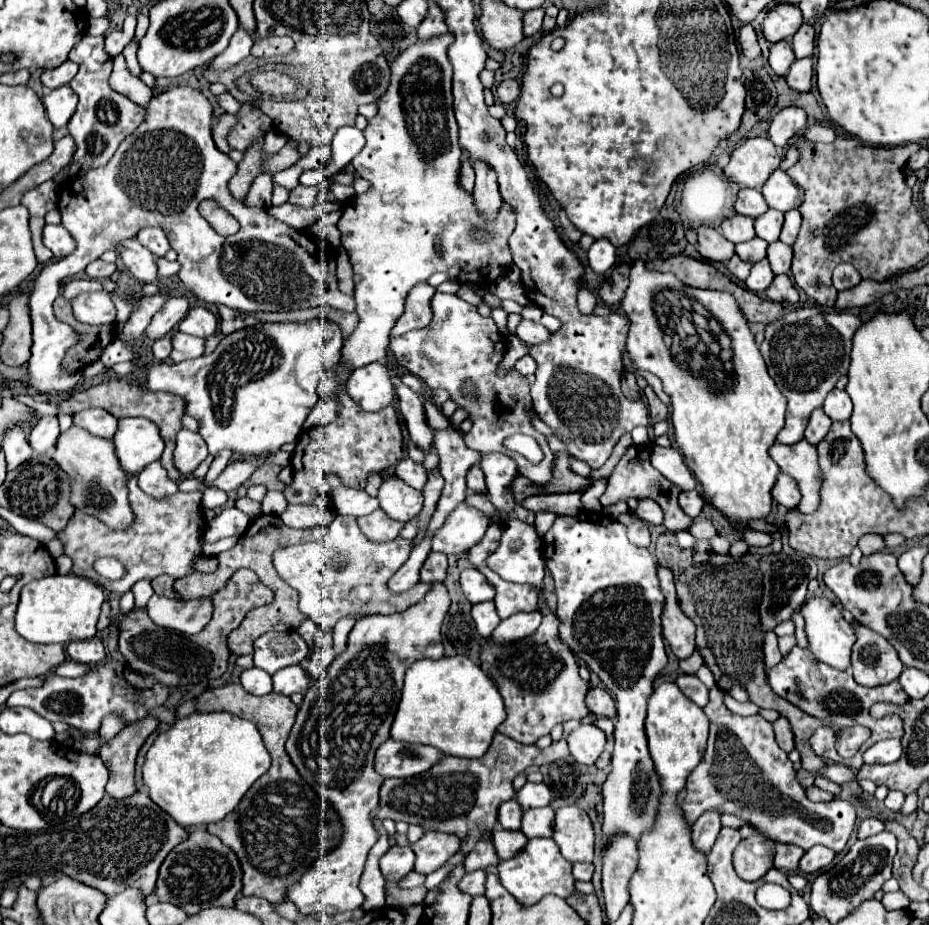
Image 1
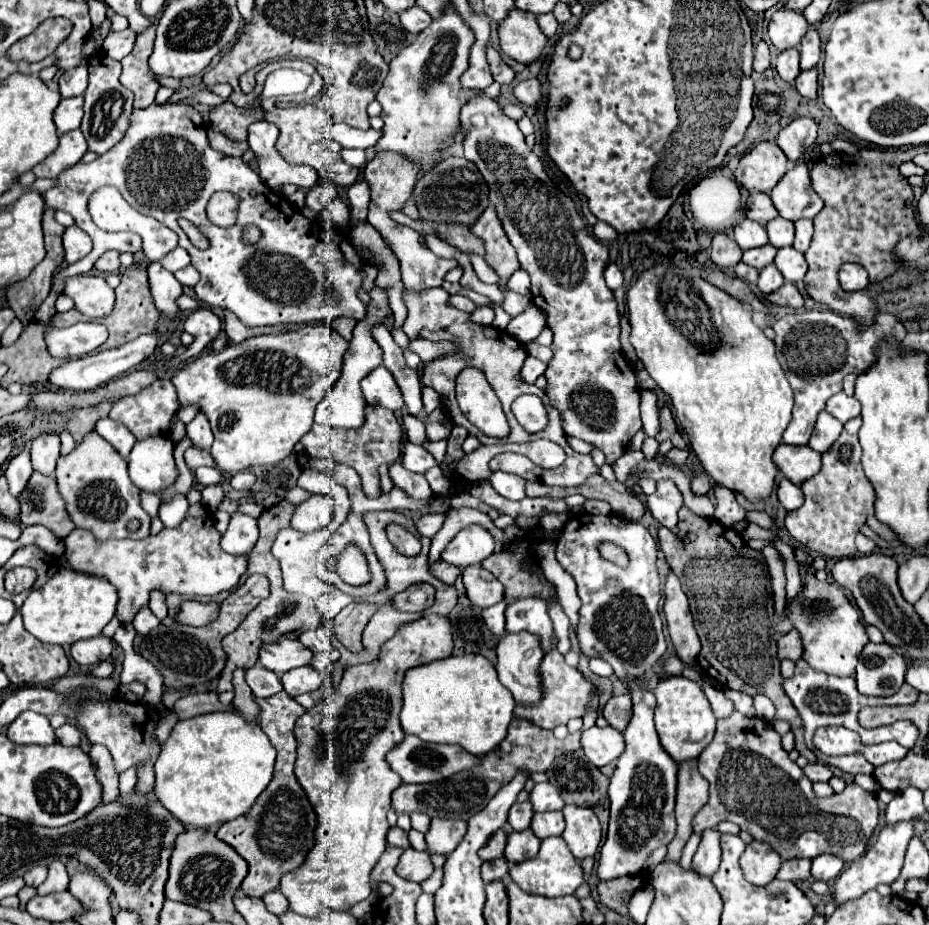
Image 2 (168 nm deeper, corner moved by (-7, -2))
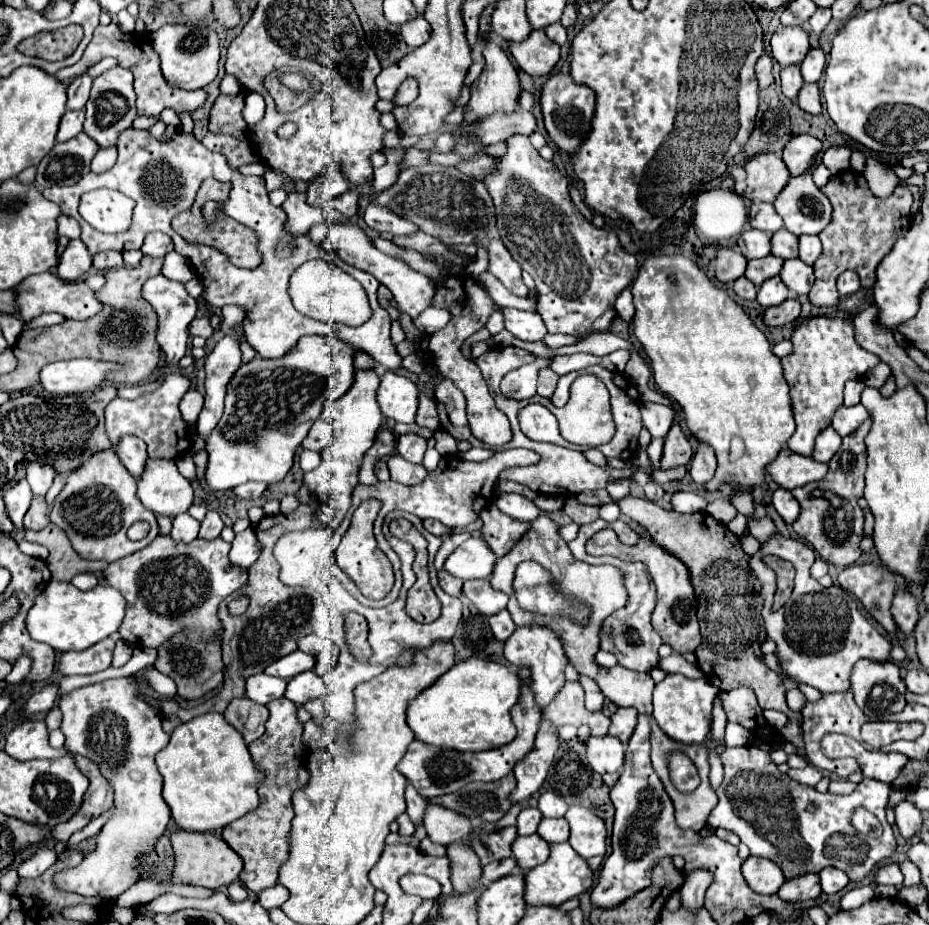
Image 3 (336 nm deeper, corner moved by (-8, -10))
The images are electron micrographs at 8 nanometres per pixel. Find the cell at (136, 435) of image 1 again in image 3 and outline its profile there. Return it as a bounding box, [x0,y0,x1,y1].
[137,460,193,518]

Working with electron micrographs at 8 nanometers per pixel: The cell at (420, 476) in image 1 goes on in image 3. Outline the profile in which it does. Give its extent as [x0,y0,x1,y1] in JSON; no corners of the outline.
[397,432,427,464]

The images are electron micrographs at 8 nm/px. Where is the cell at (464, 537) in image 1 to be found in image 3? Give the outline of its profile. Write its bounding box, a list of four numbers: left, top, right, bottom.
[445,538,495,580]

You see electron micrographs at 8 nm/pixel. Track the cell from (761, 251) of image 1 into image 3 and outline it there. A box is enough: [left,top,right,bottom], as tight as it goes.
[745,254,783,288]

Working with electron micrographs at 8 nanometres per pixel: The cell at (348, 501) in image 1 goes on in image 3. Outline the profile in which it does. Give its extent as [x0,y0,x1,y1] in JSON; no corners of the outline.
[329,448,539,556]

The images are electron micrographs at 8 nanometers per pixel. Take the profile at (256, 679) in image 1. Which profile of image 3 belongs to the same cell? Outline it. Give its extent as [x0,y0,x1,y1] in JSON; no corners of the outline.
[247,674,287,704]

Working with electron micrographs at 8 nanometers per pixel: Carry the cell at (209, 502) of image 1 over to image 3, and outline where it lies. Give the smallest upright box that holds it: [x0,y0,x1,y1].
[175,453,196,479]

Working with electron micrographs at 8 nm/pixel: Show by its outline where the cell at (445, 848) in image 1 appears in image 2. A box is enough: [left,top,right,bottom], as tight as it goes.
[426,820,466,854]

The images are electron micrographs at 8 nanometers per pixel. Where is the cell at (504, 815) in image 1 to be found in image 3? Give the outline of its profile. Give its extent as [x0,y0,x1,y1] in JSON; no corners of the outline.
[517,806,543,836]

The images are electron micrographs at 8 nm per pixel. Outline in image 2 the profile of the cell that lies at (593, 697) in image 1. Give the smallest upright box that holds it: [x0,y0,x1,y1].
[604,694,632,732]

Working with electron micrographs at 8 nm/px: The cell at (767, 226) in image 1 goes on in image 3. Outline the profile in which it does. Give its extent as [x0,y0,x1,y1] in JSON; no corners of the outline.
[771,228,797,260]

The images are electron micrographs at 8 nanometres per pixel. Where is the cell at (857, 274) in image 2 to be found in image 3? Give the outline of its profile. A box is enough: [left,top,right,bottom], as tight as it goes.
[837,270,861,296]

